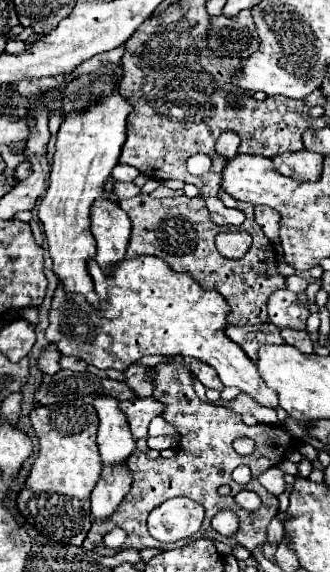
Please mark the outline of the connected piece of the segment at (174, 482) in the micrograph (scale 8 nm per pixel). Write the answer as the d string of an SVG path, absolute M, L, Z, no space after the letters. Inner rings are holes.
M179 362L161 364L161 366L153 368L153 372L155 372L155 376L153 376L153 380L155 380L153 398L165 404L163 418L167 422L171 422L177 430L181 430L177 456L167 460L167 458L151 459L141 452L131 454L129 468L131 468L131 474L133 474L133 486L131 486L129 494L117 506L115 514L111 514L111 518L107 518L107 522L93 522L93 526L91 526L91 530L89 530L89 534L87 534L87 538L85 538L81 548L83 550L91 550L91 552L101 554L101 556L115 554L117 550L109 550L103 544L103 536L107 532L111 532L113 528L123 528L127 532L127 540L125 540L125 544L121 548L137 548L137 550L143 550L143 548L171 550L186 546L191 541L197 540L197 538L209 538L209 540L217 540L217 542L227 542L231 548L235 548L239 544L239 546L243 546L247 550L253 550L255 546L265 544L267 542L267 536L265 536L267 534L267 526L269 526L271 518L279 512L279 502L277 502L277 498L273 494L267 494L267 490L259 484L257 476L263 474L267 468L277 466L287 456L289 450L293 450L293 448L297 448L301 444L301 440L297 436L293 436L285 426L279 426L279 424L277 426L265 426L265 424L247 426L247 424L243 424L241 416L231 412L229 408L205 404L193 392L191 372ZM239 436L247 436L247 438L255 440L255 452L251 456L247 456L247 458L239 456L233 450L233 440L239 438ZM241 464L247 464L251 468L251 472L253 472L253 478L251 478L251 482L247 486L239 486L231 478L231 472L237 466L241 466ZM221 484L229 484L233 488L231 496L219 496L217 494L217 488ZM241 490L253 490L253 492L259 494L263 504L261 504L261 508L257 512L248 512L237 505L235 494L241 492ZM175 496L189 496L191 500L199 502L205 508L203 530L199 530L193 538L181 539L175 544L159 542L159 540L151 538L151 534L147 530L147 516L149 516L149 512L155 506L159 506L161 502L165 502L169 498L175 498ZM223 509L233 510L239 517L239 530L237 530L237 534L233 538L223 538L221 534L217 534L211 528L211 518L215 516L215 512Z

